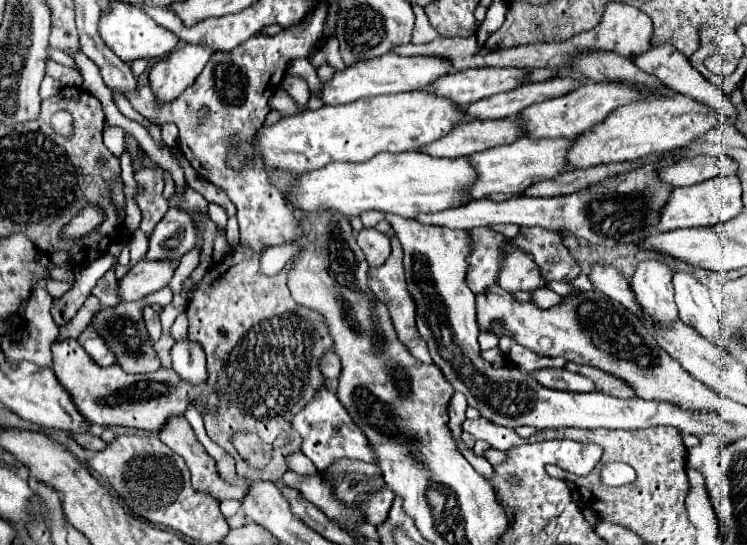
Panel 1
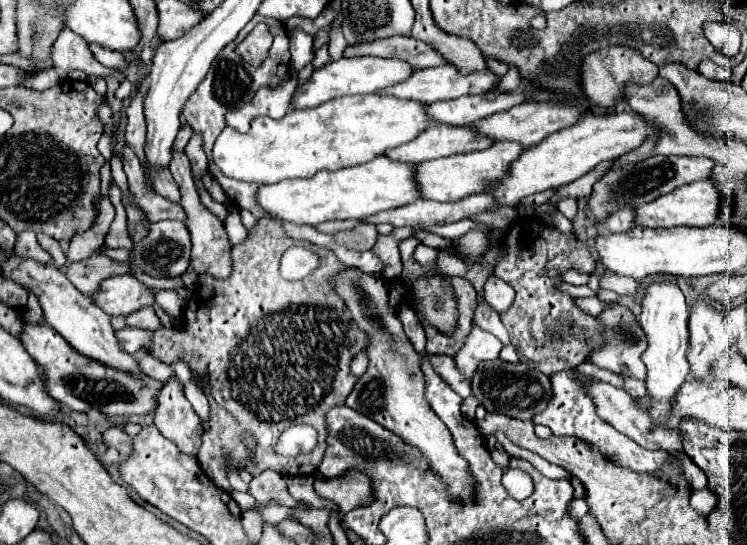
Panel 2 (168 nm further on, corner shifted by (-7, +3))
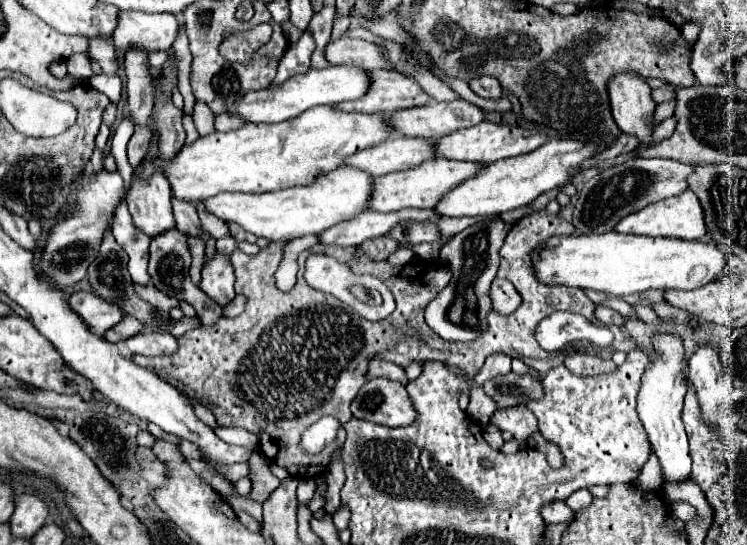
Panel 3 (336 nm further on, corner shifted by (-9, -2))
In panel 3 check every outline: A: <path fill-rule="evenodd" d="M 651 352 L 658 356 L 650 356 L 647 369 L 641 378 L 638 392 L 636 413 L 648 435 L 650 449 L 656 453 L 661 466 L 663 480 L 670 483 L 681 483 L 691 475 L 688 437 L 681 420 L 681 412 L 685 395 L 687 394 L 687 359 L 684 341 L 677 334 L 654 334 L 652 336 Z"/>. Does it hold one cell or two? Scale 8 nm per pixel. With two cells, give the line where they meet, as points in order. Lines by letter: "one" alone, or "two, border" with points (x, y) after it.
A: one

